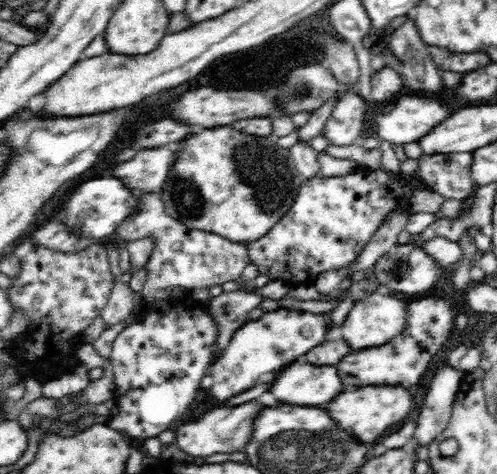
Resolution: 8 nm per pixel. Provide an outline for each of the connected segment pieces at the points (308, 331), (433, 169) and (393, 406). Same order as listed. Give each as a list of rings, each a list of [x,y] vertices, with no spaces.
[[[279,307],[263,312],[257,319],[246,321],[234,331],[220,358],[210,366],[209,373],[213,378],[213,385],[208,394],[214,394],[218,400],[228,400],[242,394],[244,390],[250,390],[262,374],[278,372],[286,365],[298,361],[312,348],[320,346],[334,335],[330,328],[332,312],[334,309],[314,313]]]
[[[470,152],[458,154],[422,155],[419,160],[420,183],[444,198],[464,200],[474,194],[470,180],[472,155]]]
[[[370,386],[370,388],[358,388],[354,392],[344,392],[338,394],[334,400],[328,402],[328,406],[324,408],[328,412],[328,416],[336,422],[336,426],[344,432],[348,432],[356,440],[364,444],[375,444],[374,440],[378,440],[384,432],[390,430],[390,426],[394,424],[402,424],[408,416],[412,408],[412,396],[408,394],[406,388],[390,388],[390,386]]]

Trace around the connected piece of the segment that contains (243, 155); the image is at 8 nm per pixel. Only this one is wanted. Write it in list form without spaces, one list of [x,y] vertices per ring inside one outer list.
[[[231,124],[212,127],[211,129],[194,128],[194,131],[184,136],[182,140],[173,146],[175,148],[173,163],[170,165],[169,172],[166,173],[166,178],[163,180],[161,189],[158,189],[155,192],[164,201],[164,209],[166,209],[166,212],[168,212],[170,216],[184,223],[186,226],[190,226],[190,228],[213,232],[237,243],[245,244],[248,241],[253,241],[264,236],[264,234],[266,234],[266,232],[268,232],[274,224],[290,210],[300,186],[302,186],[302,183],[307,179],[304,178],[304,175],[296,168],[289,150],[282,148],[272,134],[268,136],[248,134],[235,129]]]

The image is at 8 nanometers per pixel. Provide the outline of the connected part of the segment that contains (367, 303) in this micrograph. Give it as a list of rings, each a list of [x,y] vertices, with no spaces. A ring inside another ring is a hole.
[[[384,291],[374,292],[362,297],[350,310],[346,319],[338,328],[337,335],[351,348],[359,351],[364,348],[376,348],[399,336],[407,322],[408,304]]]

